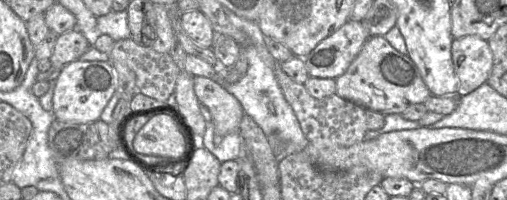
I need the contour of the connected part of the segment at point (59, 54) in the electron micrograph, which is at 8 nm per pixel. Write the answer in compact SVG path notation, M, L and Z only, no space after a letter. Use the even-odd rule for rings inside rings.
M78 29L60 34L50 57L51 64L56 67L64 67L78 60L90 46L90 41Z

